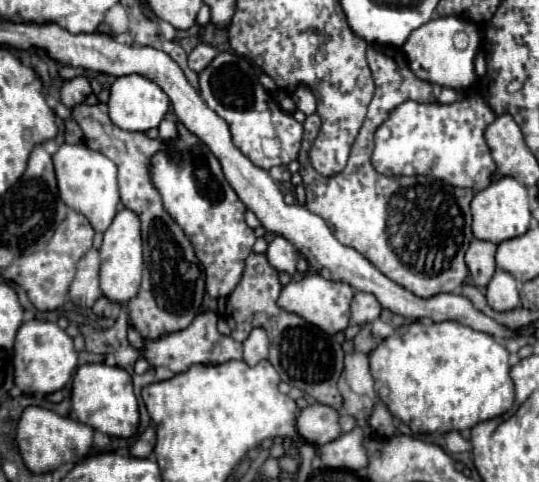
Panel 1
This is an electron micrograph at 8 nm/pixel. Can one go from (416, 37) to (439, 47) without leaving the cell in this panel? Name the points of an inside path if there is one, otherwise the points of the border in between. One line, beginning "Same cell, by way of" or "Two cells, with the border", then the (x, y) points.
Same cell, by way of (419, 34)

